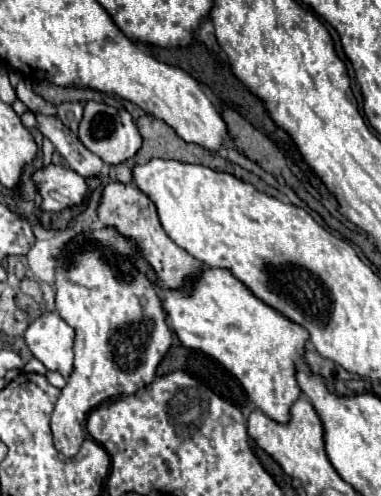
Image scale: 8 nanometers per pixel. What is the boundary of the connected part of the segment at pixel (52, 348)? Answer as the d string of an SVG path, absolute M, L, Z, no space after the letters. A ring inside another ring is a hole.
M55 311L37 317L25 331L25 343L31 353L49 369L69 377L73 371L75 331Z

